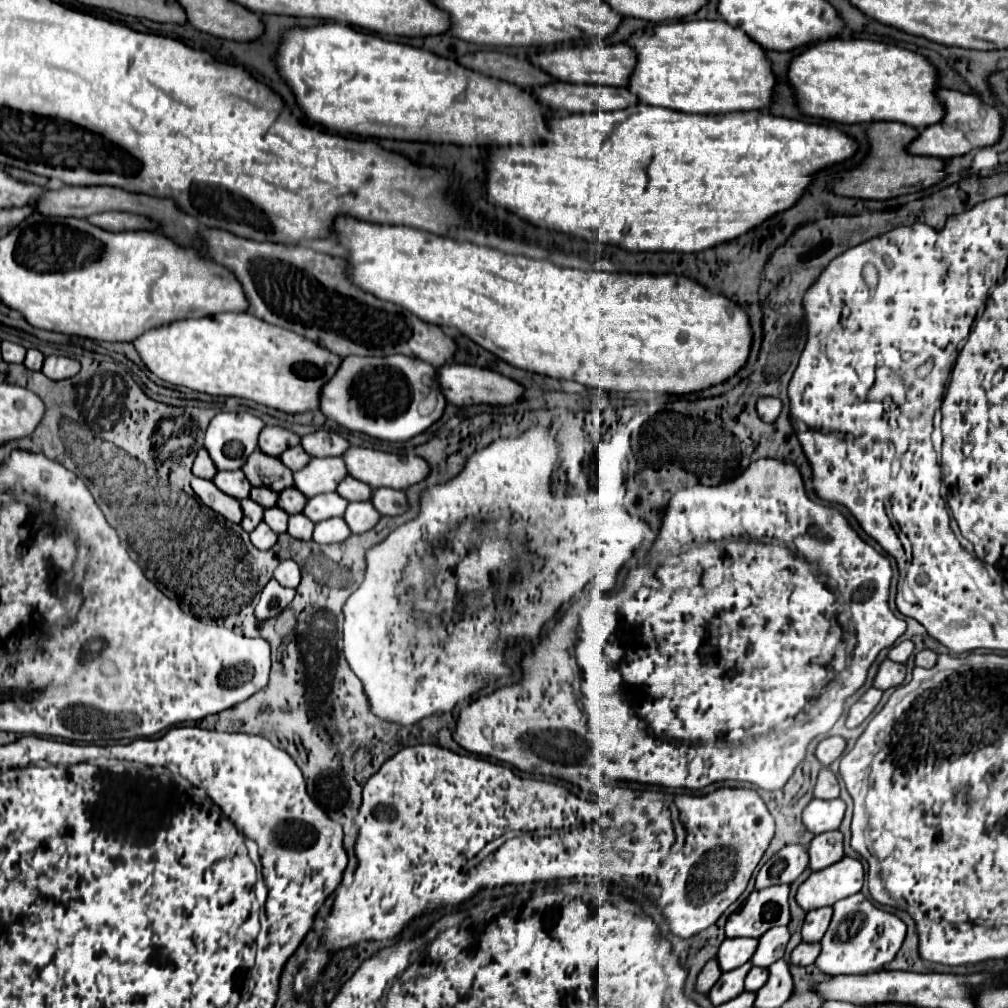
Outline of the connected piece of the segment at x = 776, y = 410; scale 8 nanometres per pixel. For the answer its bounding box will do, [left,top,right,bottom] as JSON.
[757,398,783,424]

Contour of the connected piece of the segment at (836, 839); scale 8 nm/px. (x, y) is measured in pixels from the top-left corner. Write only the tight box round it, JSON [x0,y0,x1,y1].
[809,830,843,872]

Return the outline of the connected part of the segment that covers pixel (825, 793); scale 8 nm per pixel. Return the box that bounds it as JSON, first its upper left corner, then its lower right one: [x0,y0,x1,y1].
[815,768,839,800]

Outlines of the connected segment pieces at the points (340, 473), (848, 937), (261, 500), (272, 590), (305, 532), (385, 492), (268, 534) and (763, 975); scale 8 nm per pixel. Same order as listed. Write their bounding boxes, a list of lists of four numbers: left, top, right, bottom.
[[295,458,347,496],[817,892,907,974],[249,488,279,508],[255,578,295,620],[289,514,315,540],[371,488,409,516],[251,522,277,550],[745,966,769,992]]

